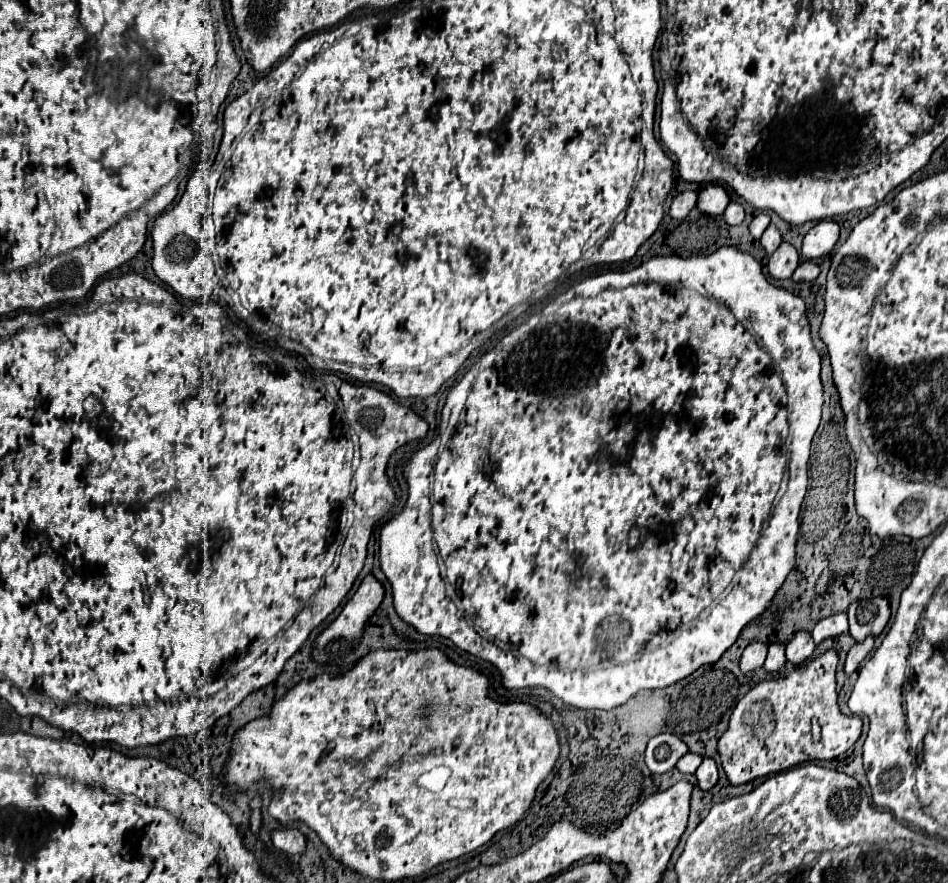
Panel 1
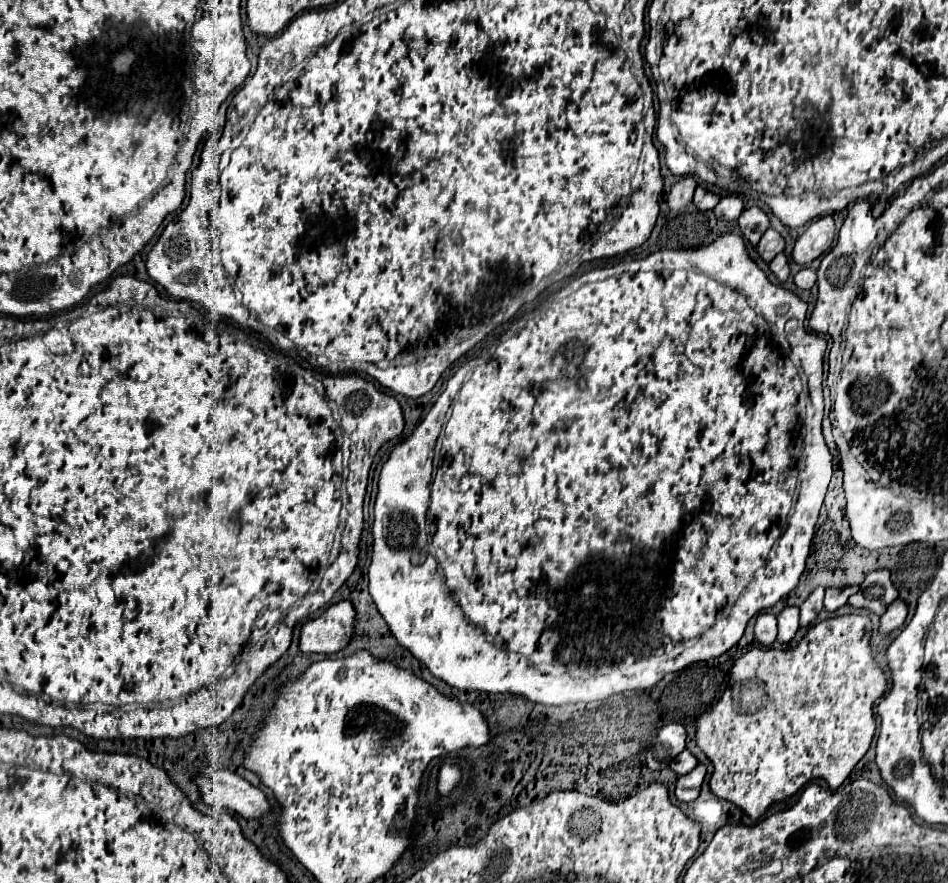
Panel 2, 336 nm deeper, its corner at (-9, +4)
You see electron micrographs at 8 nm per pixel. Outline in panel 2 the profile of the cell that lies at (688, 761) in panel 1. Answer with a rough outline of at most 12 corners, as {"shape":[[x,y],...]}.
{"shape":[[685,749],[671,759],[673,773],[693,771],[697,759]]}

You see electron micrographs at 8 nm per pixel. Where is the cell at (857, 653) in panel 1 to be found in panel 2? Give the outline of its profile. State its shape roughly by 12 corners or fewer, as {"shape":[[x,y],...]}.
{"shape":[[893,601],[881,615],[881,631],[891,633],[907,619],[907,603]]}

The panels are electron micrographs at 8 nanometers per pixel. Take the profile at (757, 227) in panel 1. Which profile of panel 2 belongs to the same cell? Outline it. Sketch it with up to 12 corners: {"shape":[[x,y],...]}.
{"shape":[[759,207],[739,217],[739,229],[749,245],[757,245],[769,229],[769,219]]}

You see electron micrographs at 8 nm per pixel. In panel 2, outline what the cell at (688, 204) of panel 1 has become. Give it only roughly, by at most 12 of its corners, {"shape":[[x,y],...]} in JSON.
{"shape":[[683,177],[667,195],[673,211],[687,207],[693,199],[697,181]]}

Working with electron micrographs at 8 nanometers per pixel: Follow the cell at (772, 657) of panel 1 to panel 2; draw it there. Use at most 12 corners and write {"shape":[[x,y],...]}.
{"shape":[[785,607],[777,615],[779,637],[789,643],[799,629],[799,609]]}

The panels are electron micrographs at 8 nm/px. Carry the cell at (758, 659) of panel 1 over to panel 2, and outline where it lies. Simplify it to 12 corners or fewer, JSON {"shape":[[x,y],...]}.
{"shape":[[761,613],[755,623],[755,639],[771,645],[777,639],[777,619]]}

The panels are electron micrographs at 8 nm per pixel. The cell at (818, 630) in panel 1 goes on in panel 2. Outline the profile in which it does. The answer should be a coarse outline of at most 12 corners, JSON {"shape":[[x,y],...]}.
{"shape":[[859,585],[825,589],[825,609],[835,611],[847,603]]}

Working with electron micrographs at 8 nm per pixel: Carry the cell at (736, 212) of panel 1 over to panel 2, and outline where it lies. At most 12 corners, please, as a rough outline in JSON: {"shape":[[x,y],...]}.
{"shape":[[723,197],[713,213],[723,221],[737,221],[743,211],[739,197]]}

